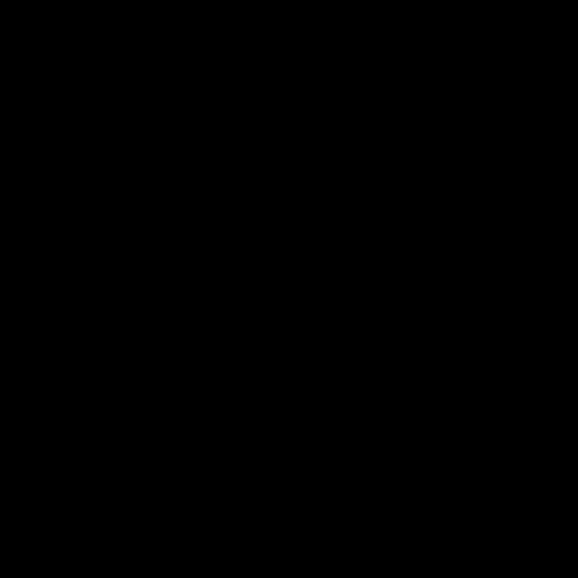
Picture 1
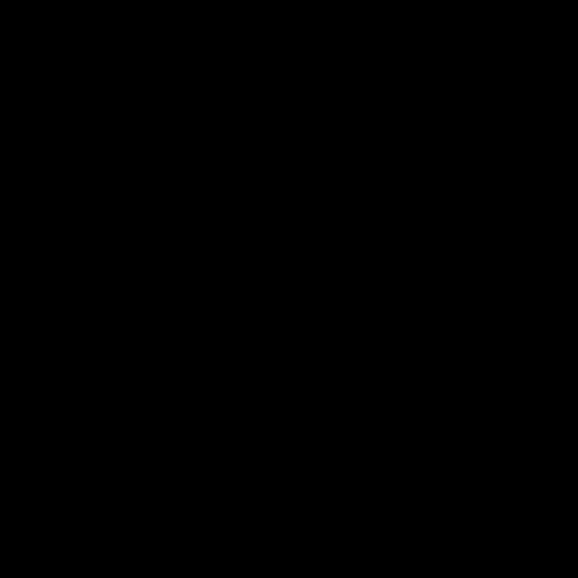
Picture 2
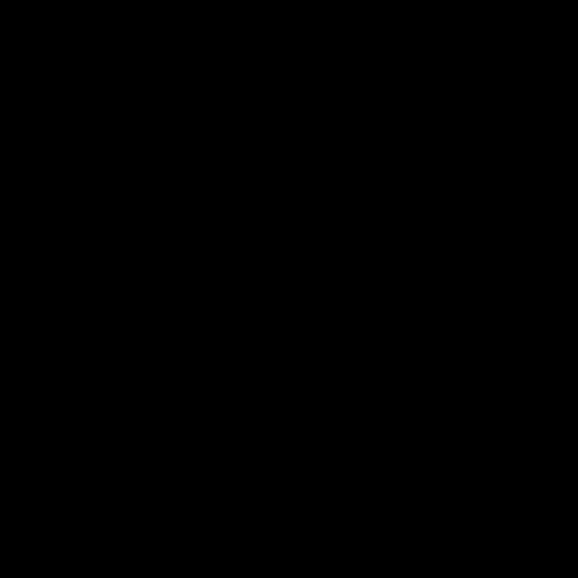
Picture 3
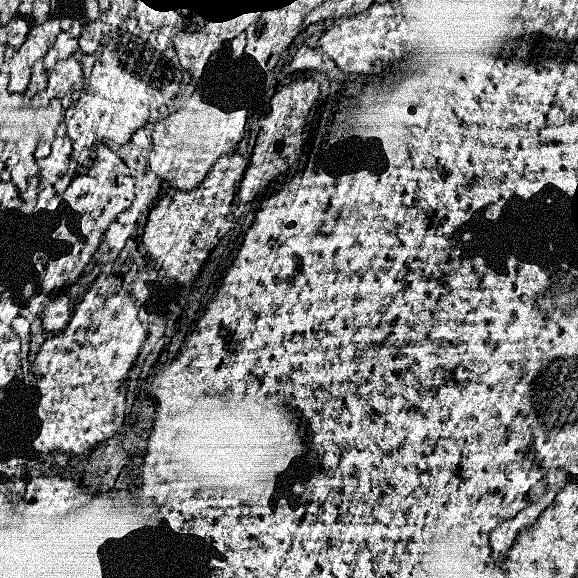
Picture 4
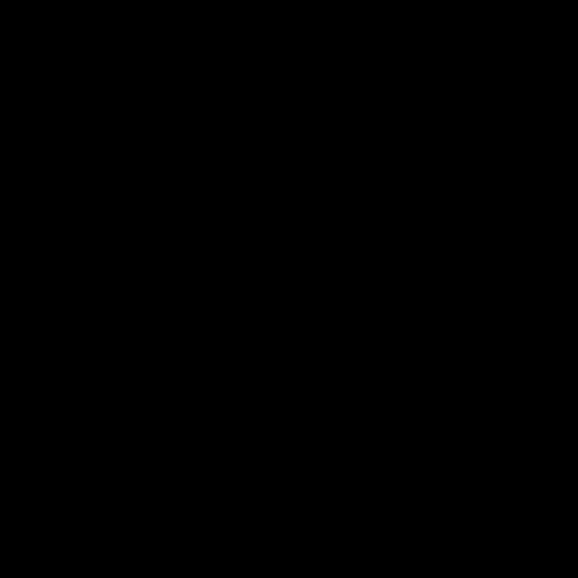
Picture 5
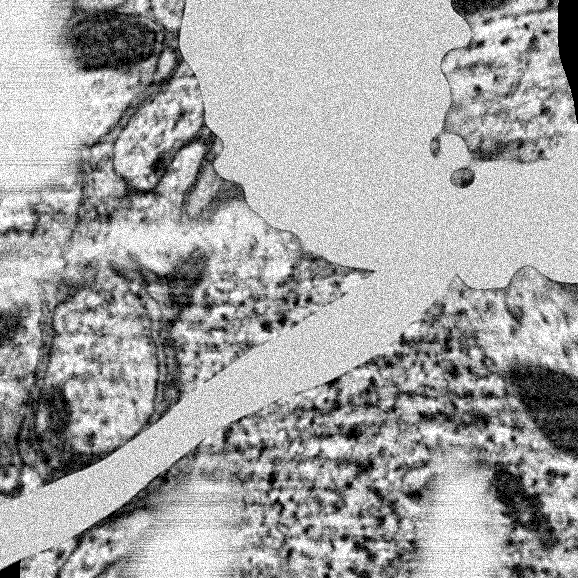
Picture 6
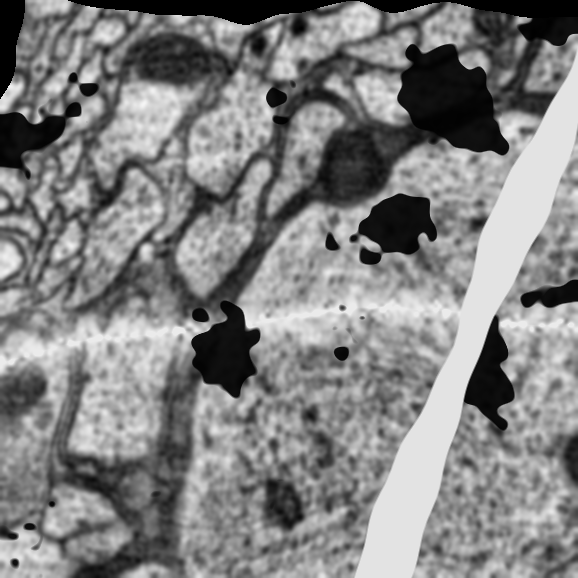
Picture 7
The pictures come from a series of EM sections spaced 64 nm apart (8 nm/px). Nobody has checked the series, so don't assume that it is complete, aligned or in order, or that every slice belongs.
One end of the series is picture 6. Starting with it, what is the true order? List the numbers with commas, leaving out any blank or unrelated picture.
6, 7, 4

